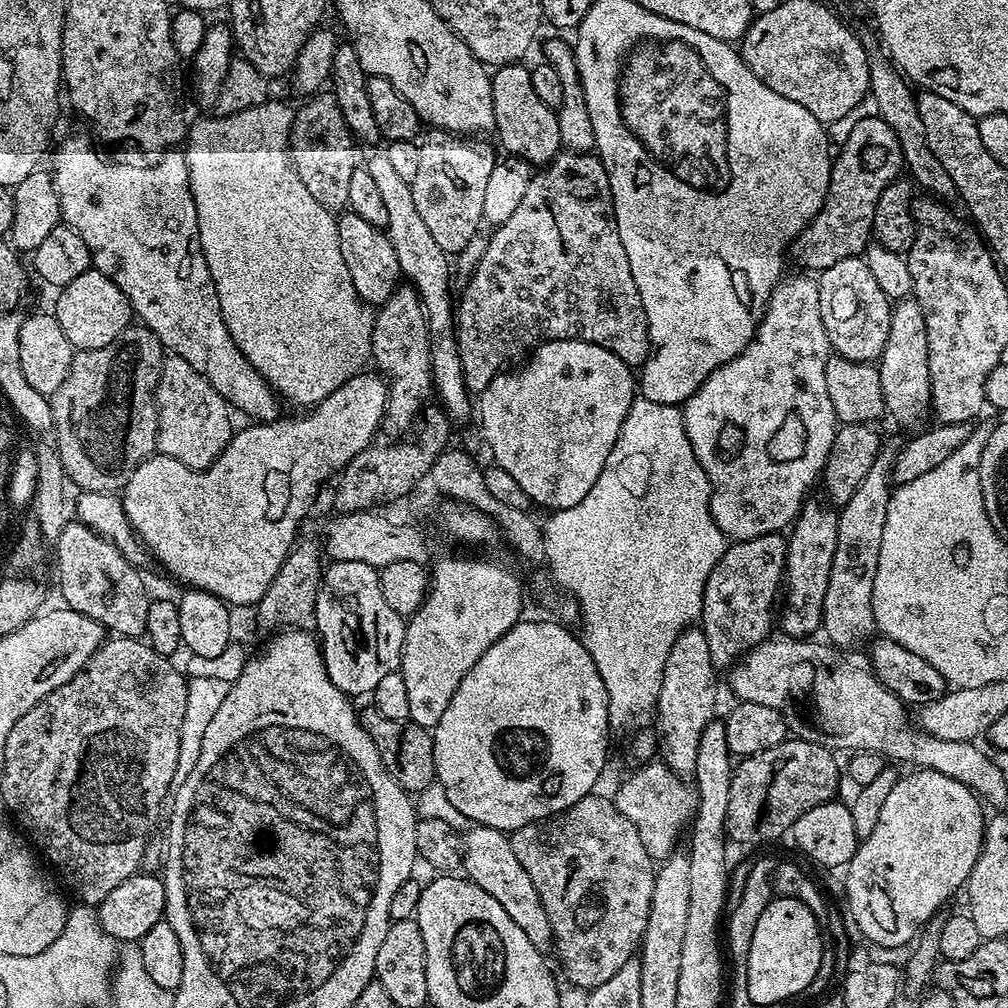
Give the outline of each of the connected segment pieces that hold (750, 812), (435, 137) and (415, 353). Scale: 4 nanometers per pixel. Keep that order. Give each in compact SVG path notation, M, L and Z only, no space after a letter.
M786 738L778 746L774 746L765 752L759 752L753 756L745 756L733 767L732 781L730 782L730 806L726 810L726 836L733 845L736 844L764 844L767 840L776 840L780 835L787 833L792 827L792 823L802 814L806 814L806 810L810 810L819 804L830 804L837 799L836 791L840 788L840 768L836 765L833 749L823 748L821 744L815 744L809 740L801 740L799 738Z
M439 130L429 133L420 144L422 159L418 165L418 175L411 184L414 207L418 209L422 222L426 222L438 246L442 246L444 252L458 254L467 246L470 238L478 235L484 224L482 205L498 152L484 138L465 138L454 132Z
M398 286L394 290L394 294L390 294L390 298L387 300L385 304L379 305L375 309L374 319L372 321L372 354L371 359L376 360L375 367L378 369L379 375L383 376L385 380L388 381L388 408L384 411L384 422L383 427L385 429L389 428L392 432L404 432L408 427L411 426L412 423L415 425L417 423L418 417L423 413L426 407L426 401L424 399L427 398L428 392L433 391L432 387L432 334L428 331L428 319L426 318L426 314L424 313L424 305L420 303L420 295L416 293L416 289L411 286Z

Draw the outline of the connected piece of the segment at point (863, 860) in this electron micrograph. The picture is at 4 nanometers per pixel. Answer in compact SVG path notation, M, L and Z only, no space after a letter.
M929 768L912 770L909 773L909 776L901 775L897 779L894 790L890 790L890 795L886 798L886 802L878 814L878 826L874 826L870 838L857 843L856 852L846 865L845 886L847 888L846 899L848 898L846 908L852 912L856 923L861 928L863 939L872 944L881 944L883 947L905 947L923 928L924 923L945 907L944 900L950 899L959 888L961 891L967 885L970 870L974 870L974 862L978 862L978 854L984 845L986 815L984 816L983 810L985 811L985 809L982 807L980 797L975 792L969 790L962 782L958 782L954 778L946 778L946 774L938 774Z

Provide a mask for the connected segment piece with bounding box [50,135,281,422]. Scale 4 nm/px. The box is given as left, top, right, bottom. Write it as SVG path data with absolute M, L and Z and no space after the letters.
M68 136L60 145L57 143L56 153L55 148L51 153L50 171L58 190L61 221L86 242L92 268L115 282L118 290L126 294L139 323L150 329L171 355L190 362L190 366L194 366L194 370L198 370L198 374L202 374L202 378L206 378L206 382L210 382L237 413L245 412L252 416L248 418L260 422L277 419L281 415L276 405L277 393L261 378L258 370L250 366L234 338L230 338L230 330L226 330L222 306L218 306L216 287L202 254L198 210L190 190L187 155L180 150L167 151L153 168L143 168L140 164L108 164L106 157L96 153L97 145L85 136Z

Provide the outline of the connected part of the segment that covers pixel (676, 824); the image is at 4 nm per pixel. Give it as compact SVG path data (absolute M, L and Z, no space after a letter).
M644 762L639 767L633 776L621 782L614 803L626 818L630 818L630 822L634 822L634 830L638 830L642 846L646 846L646 854L650 854L653 861L663 862L677 851L676 843L680 835L682 840L689 827L698 797L693 785L689 781L687 784L681 773L672 772L663 762Z

